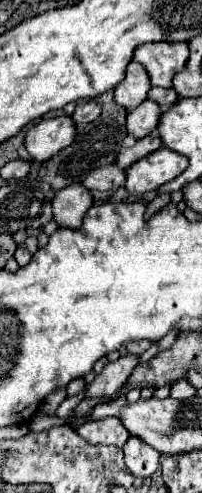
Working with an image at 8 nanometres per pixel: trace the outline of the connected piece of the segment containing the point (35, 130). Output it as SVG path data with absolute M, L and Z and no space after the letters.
M56 117L32 125L24 137L24 147L32 161L44 163L74 141L76 127L70 117Z

